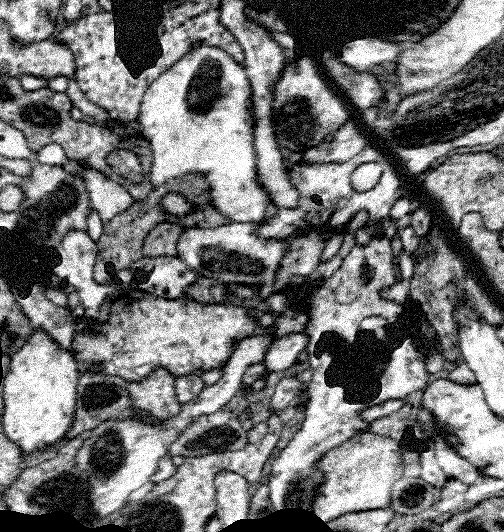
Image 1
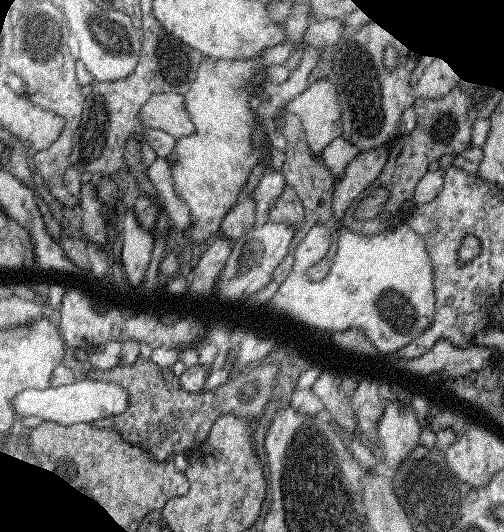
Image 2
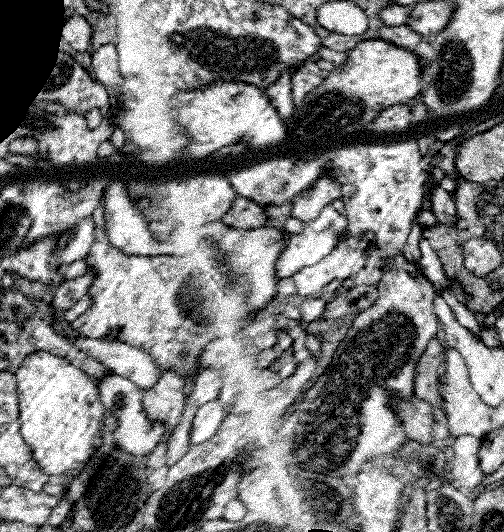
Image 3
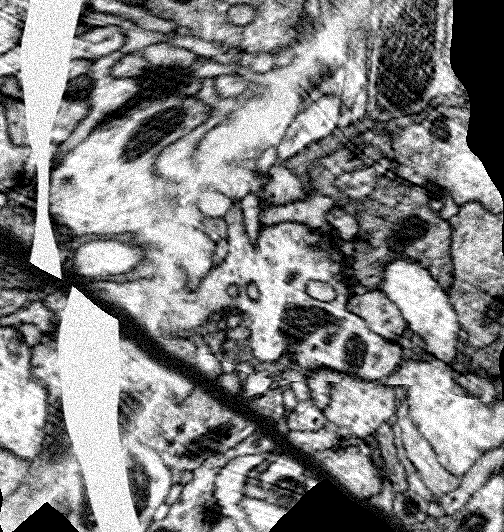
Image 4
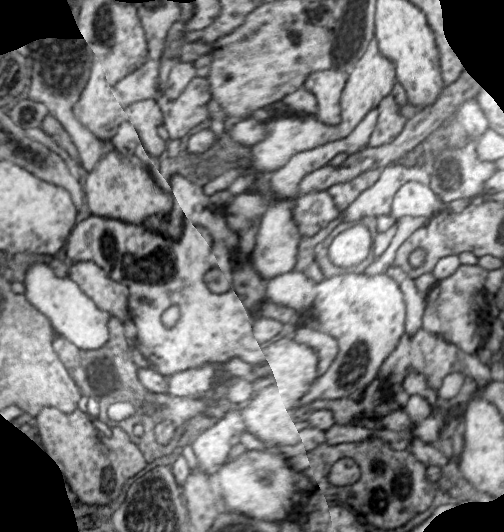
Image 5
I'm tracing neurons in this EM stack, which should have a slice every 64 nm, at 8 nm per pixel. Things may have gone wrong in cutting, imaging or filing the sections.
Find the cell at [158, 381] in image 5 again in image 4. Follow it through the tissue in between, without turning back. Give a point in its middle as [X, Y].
[346, 229]

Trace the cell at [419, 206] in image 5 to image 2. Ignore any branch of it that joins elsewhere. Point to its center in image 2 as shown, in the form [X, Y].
[338, 154]

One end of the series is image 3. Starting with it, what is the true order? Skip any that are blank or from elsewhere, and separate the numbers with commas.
3, 1, 2, 4, 5

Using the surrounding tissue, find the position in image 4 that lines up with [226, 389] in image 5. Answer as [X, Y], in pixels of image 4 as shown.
[273, 173]

